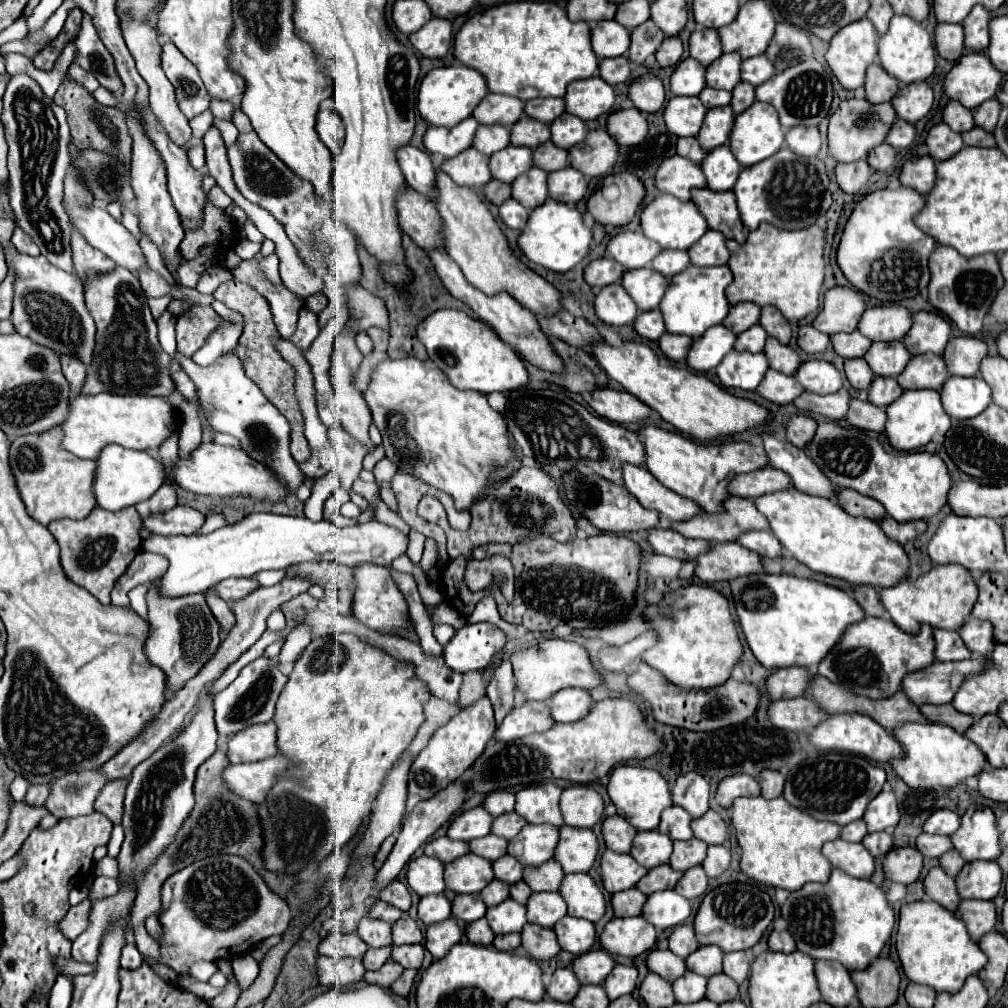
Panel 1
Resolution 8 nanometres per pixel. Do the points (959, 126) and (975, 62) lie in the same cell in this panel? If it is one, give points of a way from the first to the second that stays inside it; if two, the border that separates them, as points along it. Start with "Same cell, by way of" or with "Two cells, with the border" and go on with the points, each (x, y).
Two cells, with the border (951, 100), (958, 100), (965, 108), (968, 108), (972, 111)

